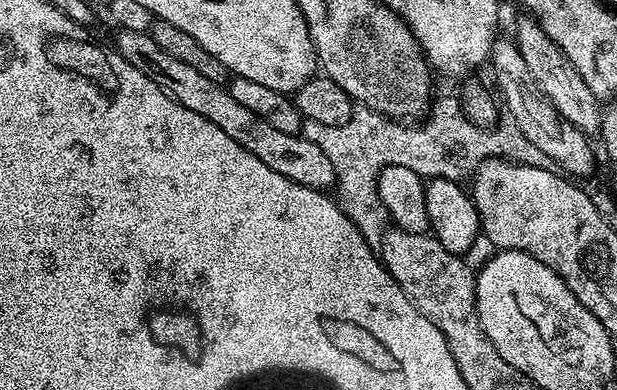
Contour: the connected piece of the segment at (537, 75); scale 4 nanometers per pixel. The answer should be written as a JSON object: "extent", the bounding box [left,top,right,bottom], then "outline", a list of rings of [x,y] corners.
{"extent":[514,16,601,136],"outline":[[[528,16],[519,19],[514,41],[526,62],[527,75],[551,105],[581,133],[589,136],[597,135],[601,116],[599,101],[590,92],[589,85],[582,80],[582,76],[578,75],[577,69],[570,64],[569,58],[546,36],[535,19]]]}

